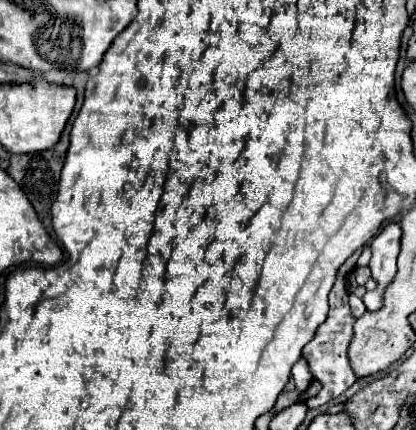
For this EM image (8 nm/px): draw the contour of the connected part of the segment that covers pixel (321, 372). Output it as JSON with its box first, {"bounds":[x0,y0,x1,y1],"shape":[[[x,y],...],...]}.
{"bounds":[302,250,360,408],"shape":[[[356,250],[338,270],[336,274],[336,282],[332,286],[332,292],[330,292],[330,312],[328,312],[328,318],[318,326],[316,330],[316,336],[312,338],[312,342],[304,348],[302,356],[308,360],[310,364],[310,372],[312,376],[322,384],[322,390],[314,396],[314,398],[308,398],[306,400],[306,406],[308,408],[318,408],[318,406],[324,406],[328,404],[332,398],[338,398],[344,390],[348,390],[354,382],[356,382],[356,374],[350,366],[350,360],[348,360],[348,346],[350,346],[350,338],[354,336],[354,322],[356,318],[350,314],[350,306],[348,306],[348,292],[346,292],[346,276],[354,270],[356,266],[356,260],[360,256],[360,250]]]}

